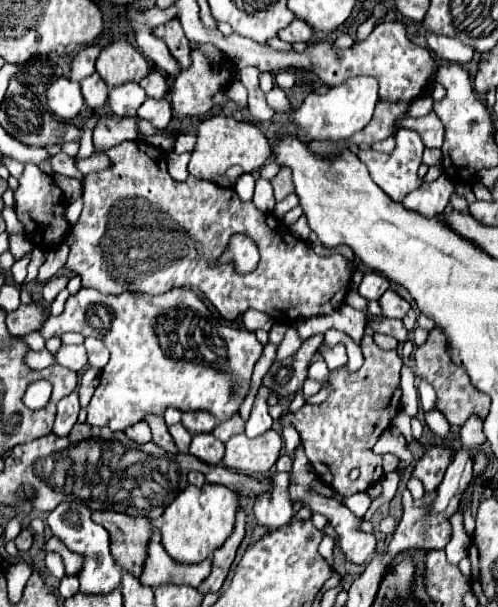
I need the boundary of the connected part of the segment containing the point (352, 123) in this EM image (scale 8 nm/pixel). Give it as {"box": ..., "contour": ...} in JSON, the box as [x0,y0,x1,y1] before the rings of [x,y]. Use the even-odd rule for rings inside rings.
{"box":[267,78,379,140],"contour":[[[351,78],[345,84],[331,86],[325,94],[311,92],[305,98],[305,102],[301,104],[301,108],[297,112],[293,112],[285,92],[279,86],[273,86],[273,90],[267,92],[267,102],[279,114],[287,112],[293,118],[293,122],[297,124],[299,132],[303,132],[305,140],[347,140],[369,124],[369,120],[373,116],[373,108],[379,100],[377,90],[379,90],[377,80],[373,80],[373,78]]]}

